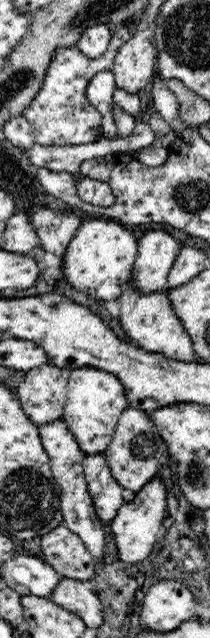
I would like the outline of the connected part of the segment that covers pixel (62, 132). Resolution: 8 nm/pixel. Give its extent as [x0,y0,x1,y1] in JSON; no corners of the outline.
[22,24,131,146]

